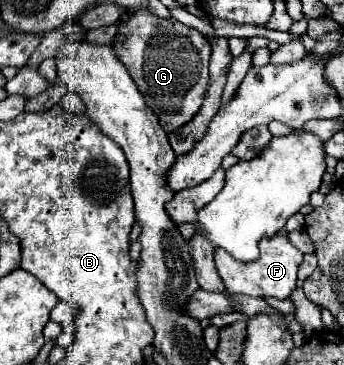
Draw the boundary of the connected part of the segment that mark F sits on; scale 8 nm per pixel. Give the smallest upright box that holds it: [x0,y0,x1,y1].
[215,234,303,298]

